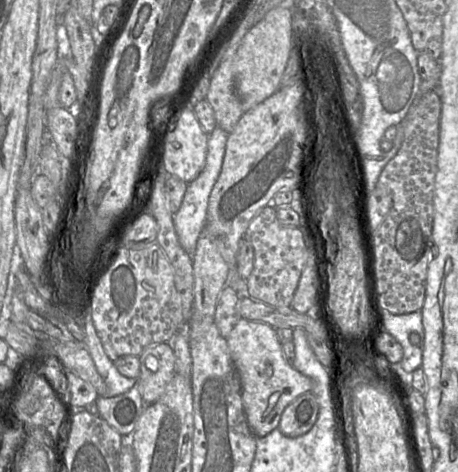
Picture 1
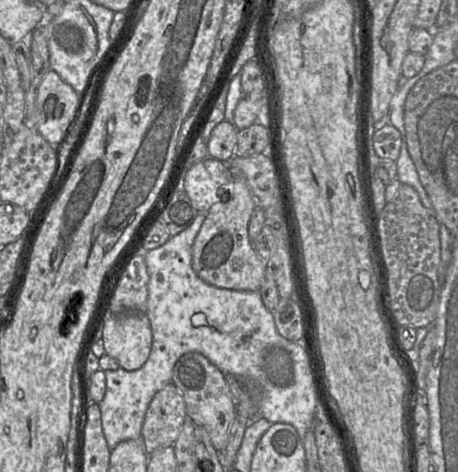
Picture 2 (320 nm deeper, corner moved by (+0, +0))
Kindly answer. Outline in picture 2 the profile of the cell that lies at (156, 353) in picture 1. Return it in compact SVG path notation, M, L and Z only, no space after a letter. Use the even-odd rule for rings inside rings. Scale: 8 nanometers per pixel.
M171 382L155 394L146 411L141 431L146 453L150 455L158 448L173 446L186 418L185 400L176 385Z

